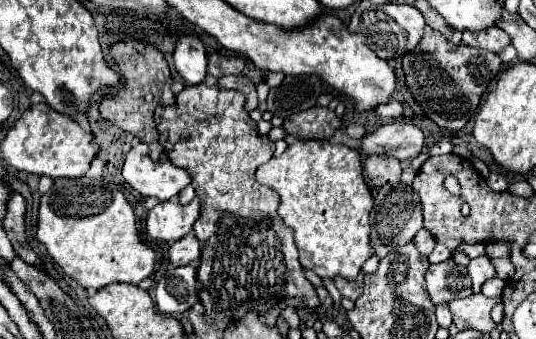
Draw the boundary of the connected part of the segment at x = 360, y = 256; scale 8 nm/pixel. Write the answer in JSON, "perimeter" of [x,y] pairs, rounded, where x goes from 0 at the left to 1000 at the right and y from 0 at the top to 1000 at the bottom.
{"perimeter":[[[550,416],[532,440],[524,463],[509,463],[487,487],[476,522],[487,546],[521,569],[521,640],[550,687],[565,794],[584,799],[599,823],[625,823],[636,811],[640,823],[659,829],[670,811],[674,782],[700,746],[688,723],[688,622],[696,611],[696,581],[677,528],[670,445],[614,416]]]}

